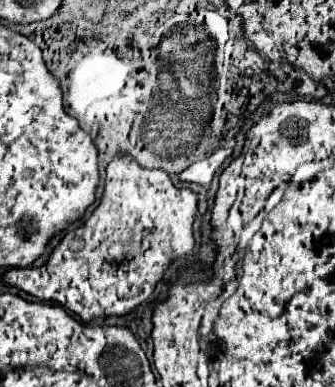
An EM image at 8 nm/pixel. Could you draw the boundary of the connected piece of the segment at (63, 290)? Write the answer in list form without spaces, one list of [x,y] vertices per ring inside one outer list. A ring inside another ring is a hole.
[[[120,152],[112,158],[112,162],[106,166],[106,186],[104,186],[104,194],[96,206],[96,210],[92,212],[92,216],[82,224],[82,228],[76,228],[72,232],[68,232],[60,244],[54,248],[52,252],[52,302],[58,302],[60,306],[68,308],[70,312],[74,312],[76,316],[80,316],[84,322],[90,322],[94,318],[108,318],[108,316],[126,316],[130,312],[134,312],[142,302],[146,302],[152,294],[156,284],[164,278],[164,272],[170,268],[170,264],[180,258],[180,256],[190,256],[194,254],[194,232],[192,232],[192,224],[194,218],[198,214],[198,196],[196,192],[192,192],[186,186],[174,186],[170,176],[164,174],[164,170],[148,170],[144,166],[140,166],[138,162],[132,160],[132,156],[128,152]],[[74,238],[82,238],[84,240],[84,248],[82,250],[70,250],[70,240]]]

